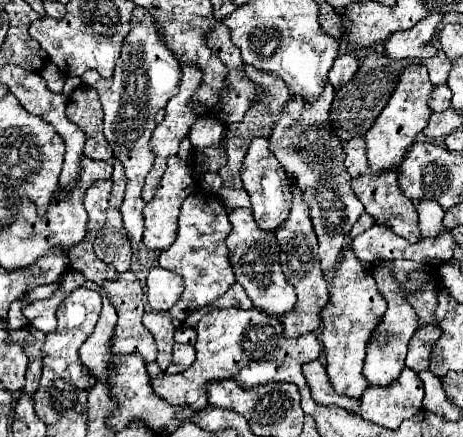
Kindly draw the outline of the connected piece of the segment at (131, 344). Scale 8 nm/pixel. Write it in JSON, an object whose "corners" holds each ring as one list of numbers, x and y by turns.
{"corners":[[125,272,125,274,119,274,117,280,103,282,101,288,105,290,109,302,115,306,117,316,119,316,117,326,115,326,115,334,113,334,113,342,111,342,111,352,115,356,137,352,147,364,153,362,155,356,157,356,157,348,155,348,151,332,141,322,141,316,143,316,145,310,143,310,143,290,141,290,141,284,139,284,137,276,133,272]]}

